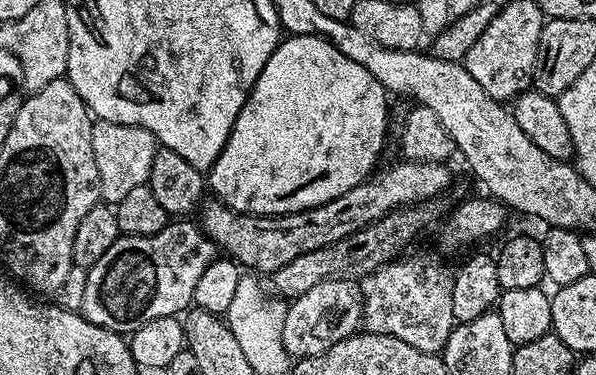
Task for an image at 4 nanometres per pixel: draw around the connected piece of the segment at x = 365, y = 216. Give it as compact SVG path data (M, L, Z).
M405 160L400 163L389 172L381 176L374 175L365 183L347 190L347 194L331 202L302 212L288 212L282 216L253 216L249 212L234 212L220 202L206 203L200 209L199 227L228 259L237 261L238 265L254 273L272 274L287 266L287 262L295 262L295 258L300 255L335 244L383 218L388 212L430 201L429 198L443 191L449 184L449 172L444 163L422 160Z

